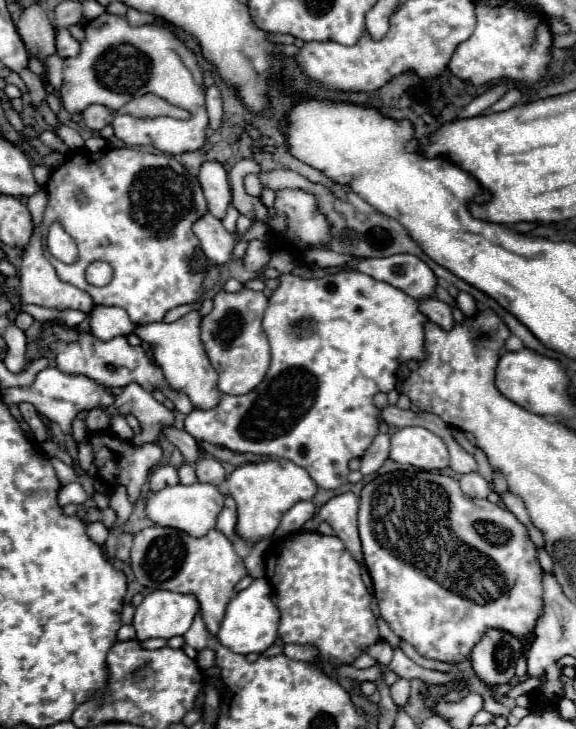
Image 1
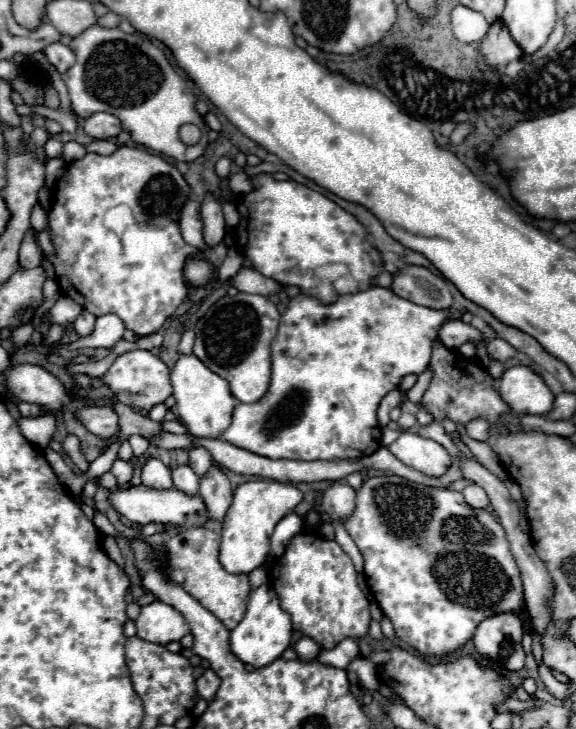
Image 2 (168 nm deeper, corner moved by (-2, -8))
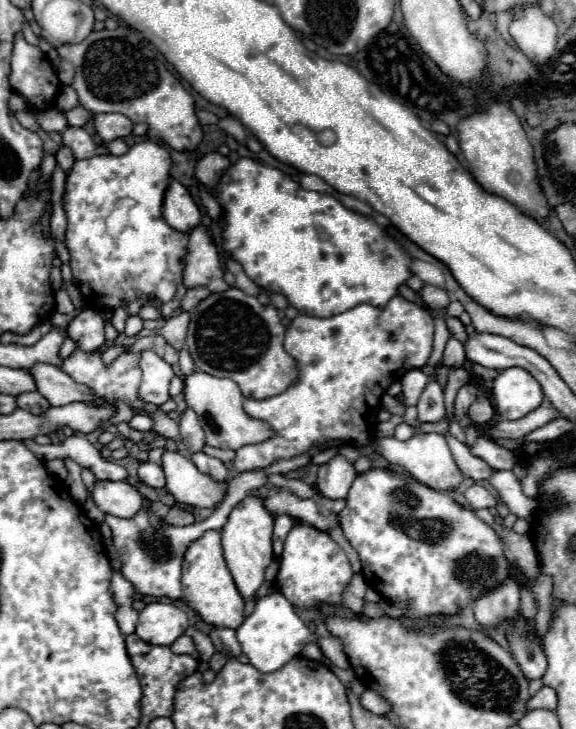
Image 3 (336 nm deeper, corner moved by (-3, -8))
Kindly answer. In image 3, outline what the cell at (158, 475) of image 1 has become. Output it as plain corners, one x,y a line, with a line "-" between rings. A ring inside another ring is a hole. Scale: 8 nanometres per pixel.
141,462
139,464
139,480
151,488
165,488
165,472
155,462

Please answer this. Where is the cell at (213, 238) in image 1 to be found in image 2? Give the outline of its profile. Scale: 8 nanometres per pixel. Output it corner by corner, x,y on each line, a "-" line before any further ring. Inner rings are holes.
186,200
186,204
182,206
182,212
180,212
178,226
180,226
182,238
188,244
192,244
200,250
206,250
204,240
200,240
200,202

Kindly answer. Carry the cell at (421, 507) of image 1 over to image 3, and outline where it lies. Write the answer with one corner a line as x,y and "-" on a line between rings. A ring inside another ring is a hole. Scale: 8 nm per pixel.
371,468
355,478
347,494
347,506
339,514
339,524
361,558
365,582
387,602
405,606
405,616
413,620
437,614
453,616
473,604
481,592
489,592
489,588
503,584
511,574
505,546
487,522
473,510
457,504
451,496
433,490
411,476
395,474
389,468

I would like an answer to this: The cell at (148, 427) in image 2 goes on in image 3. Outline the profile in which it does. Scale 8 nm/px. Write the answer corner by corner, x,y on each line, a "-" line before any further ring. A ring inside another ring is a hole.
35,364
29,368
35,378
39,394
43,394
51,406
67,406
71,402
89,402
95,406
115,408
113,402
97,396
91,388
77,384
69,374
61,372
61,368
51,364

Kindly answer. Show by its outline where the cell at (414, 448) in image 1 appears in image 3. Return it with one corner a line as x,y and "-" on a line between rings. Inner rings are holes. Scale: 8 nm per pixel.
419,434
419,436
413,436
413,438
405,440
405,442
401,442
401,440
393,438
393,436
377,438
375,440
375,452
379,452
387,462
401,464
415,480
419,480
421,484
425,484
425,486
429,486
433,490
457,488
463,482
463,474
459,472
457,464
453,462
447,440
441,434

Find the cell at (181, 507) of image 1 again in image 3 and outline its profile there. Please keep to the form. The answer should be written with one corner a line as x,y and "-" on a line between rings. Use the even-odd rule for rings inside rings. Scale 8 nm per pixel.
95,482
95,504
105,512
119,518
133,518
145,502
145,496
127,482

